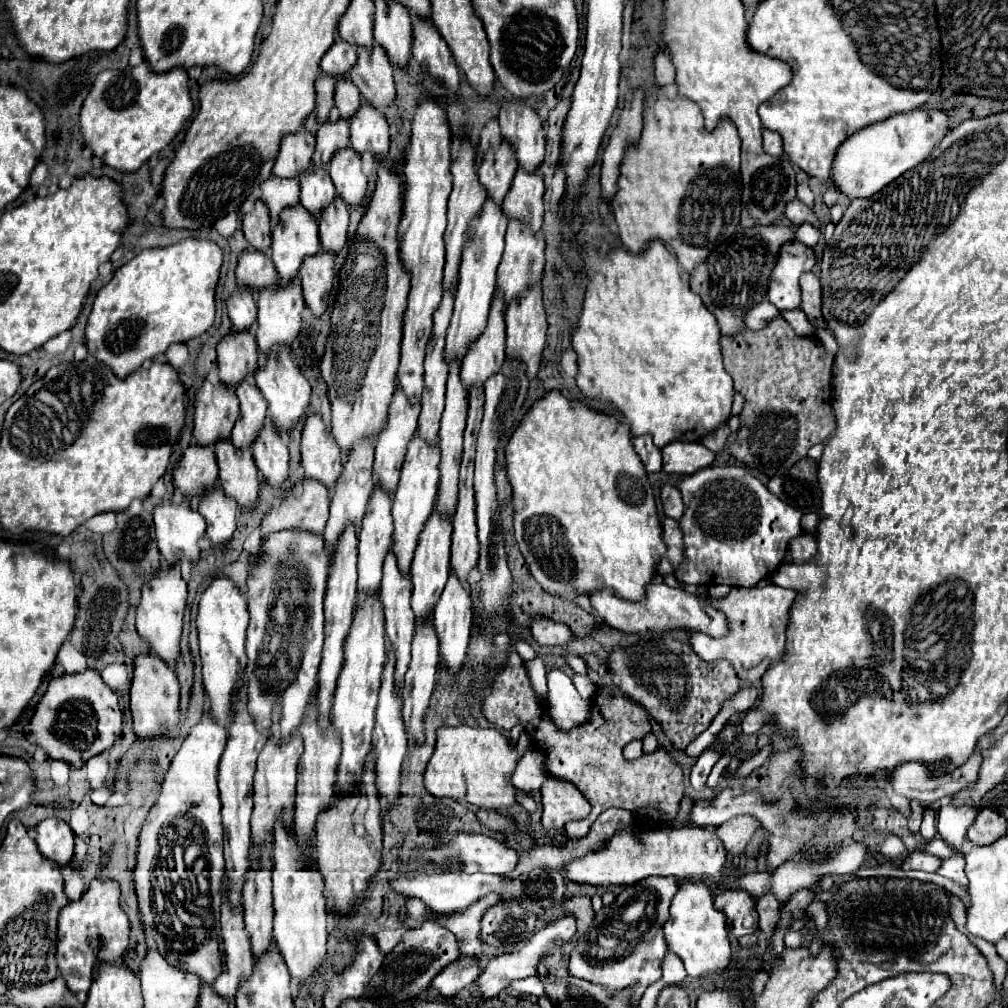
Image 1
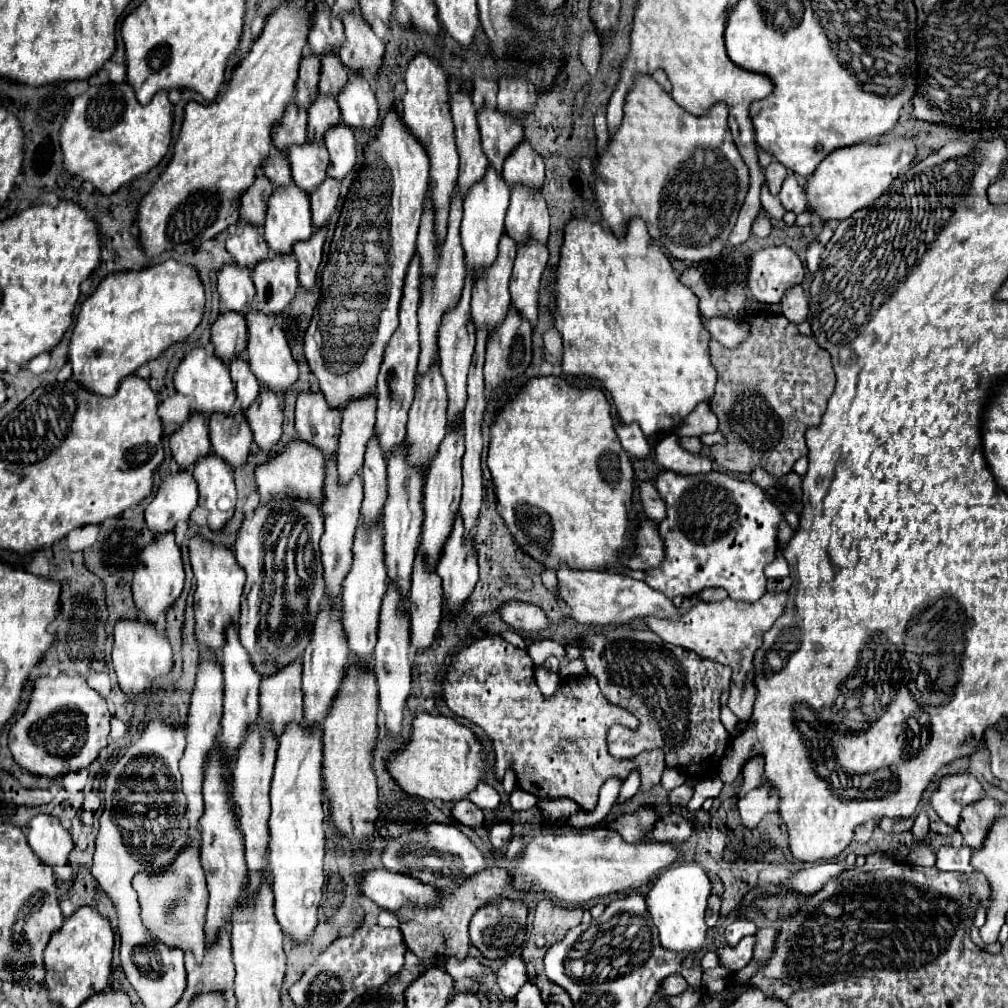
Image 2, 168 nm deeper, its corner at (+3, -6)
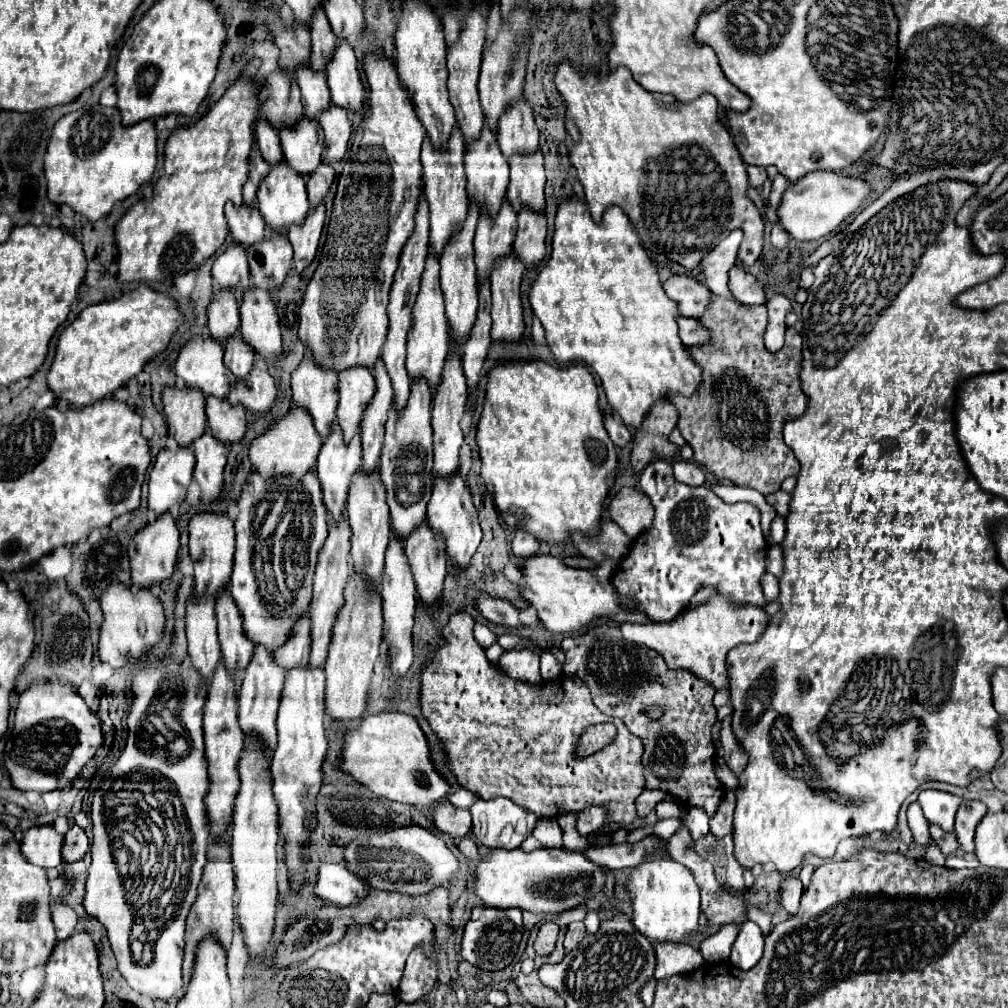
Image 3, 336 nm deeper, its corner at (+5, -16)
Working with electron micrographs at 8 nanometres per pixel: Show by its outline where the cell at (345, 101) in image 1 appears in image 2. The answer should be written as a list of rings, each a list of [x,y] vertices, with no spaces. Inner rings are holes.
[[[325,54],[321,58],[321,76],[319,76],[319,92],[337,96],[345,86],[347,70],[341,66],[337,54]]]

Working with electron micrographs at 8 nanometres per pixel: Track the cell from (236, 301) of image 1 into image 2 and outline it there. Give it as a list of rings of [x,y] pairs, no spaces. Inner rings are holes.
[[[235,262],[223,264],[217,270],[217,292],[221,296],[223,310],[247,314],[253,308],[255,298],[251,270],[247,266],[237,266]]]

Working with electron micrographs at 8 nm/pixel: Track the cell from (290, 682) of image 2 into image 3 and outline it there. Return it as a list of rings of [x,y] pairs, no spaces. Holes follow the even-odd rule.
[[[307,614],[295,624],[293,628],[293,634],[289,638],[289,642],[279,648],[279,652],[275,652],[275,662],[285,670],[285,672],[291,672],[295,668],[301,668],[305,670],[307,668]]]

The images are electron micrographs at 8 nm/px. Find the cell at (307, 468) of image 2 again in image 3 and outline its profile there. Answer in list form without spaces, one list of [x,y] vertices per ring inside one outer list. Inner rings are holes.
[[[293,408],[281,422],[273,424],[263,436],[253,440],[249,448],[249,458],[253,464],[253,472],[261,474],[265,480],[285,478],[285,476],[301,480],[307,472],[315,468],[321,446],[323,440],[319,440],[319,434],[311,424],[311,416],[307,416],[307,412],[299,412],[299,408]]]

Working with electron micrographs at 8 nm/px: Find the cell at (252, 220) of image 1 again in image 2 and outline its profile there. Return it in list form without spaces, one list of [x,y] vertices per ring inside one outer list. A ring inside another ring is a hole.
[[[263,168],[257,170],[257,178],[249,190],[245,190],[241,198],[241,220],[249,222],[253,226],[263,226],[265,222],[265,210],[267,210],[267,198],[273,190],[273,184],[265,178]]]

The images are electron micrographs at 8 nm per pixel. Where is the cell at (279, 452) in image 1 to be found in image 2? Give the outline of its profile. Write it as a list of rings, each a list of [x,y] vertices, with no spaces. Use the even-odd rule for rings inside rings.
[[[261,386],[257,402],[249,406],[249,410],[245,410],[245,418],[253,430],[259,448],[265,452],[273,452],[281,438],[281,424],[283,424],[279,394],[273,394],[273,390],[265,390],[265,386]]]

